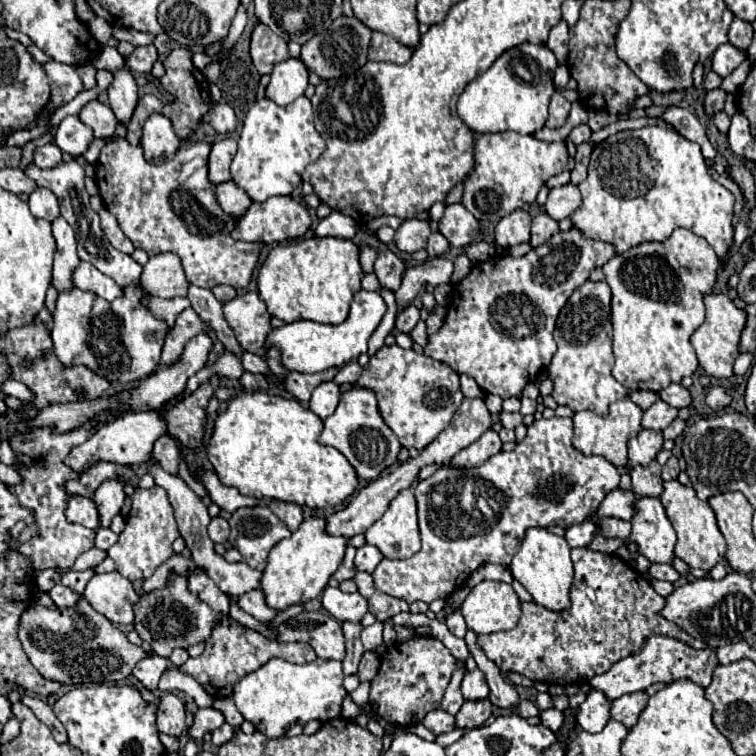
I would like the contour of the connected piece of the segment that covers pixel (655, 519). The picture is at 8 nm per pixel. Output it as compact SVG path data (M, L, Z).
M642 497L636 503L636 515L632 517L630 541L638 545L640 555L652 563L672 563L676 531L668 521L660 499Z

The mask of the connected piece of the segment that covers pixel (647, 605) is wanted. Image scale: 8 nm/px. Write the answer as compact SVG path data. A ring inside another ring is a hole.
M580 547L580 549L572 549L572 561L574 561L574 581L570 589L572 607L568 611L554 613L538 603L522 603L522 617L512 631L506 633L500 631L500 633L478 637L478 643L488 655L488 659L492 659L502 673L516 671L532 681L546 681L550 685L574 685L574 683L580 685L590 681L594 675L608 671L616 661L628 655L636 655L636 651L640 651L640 647L644 645L644 639L658 633L672 635L674 639L680 639L682 643L688 643L690 647L696 649L706 647L704 641L692 639L686 631L682 631L680 627L676 627L674 623L658 615L658 611L664 607L664 597L660 597L652 589L652 585L642 573L632 571L628 563L624 563L616 555L598 553L588 547Z

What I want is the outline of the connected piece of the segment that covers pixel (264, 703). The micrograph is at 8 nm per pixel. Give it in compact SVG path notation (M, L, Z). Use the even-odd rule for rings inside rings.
M270 659L260 669L242 677L232 693L232 699L246 721L268 739L282 737L294 723L306 725L312 719L330 721L340 715L346 689L342 685L342 663L332 659L316 659L296 665L284 659Z

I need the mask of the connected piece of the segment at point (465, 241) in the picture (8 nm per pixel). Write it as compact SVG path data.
M446 205L444 217L438 223L440 233L450 241L452 247L468 247L480 233L476 217L462 205Z

